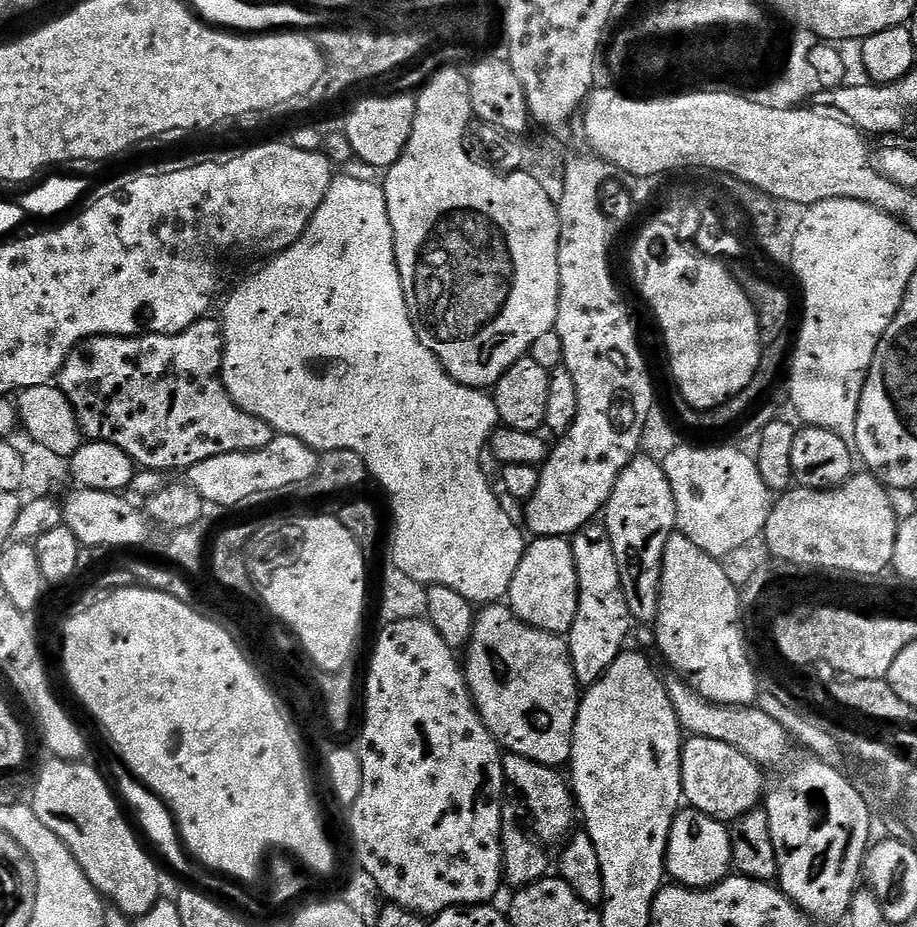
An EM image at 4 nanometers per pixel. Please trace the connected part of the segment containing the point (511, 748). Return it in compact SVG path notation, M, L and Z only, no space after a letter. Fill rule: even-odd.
M497 602L477 615L466 655L468 661L465 659L462 667L476 711L501 749L514 756L530 758L535 764L544 764L547 768L559 769L560 764L567 765L572 758L574 722L582 699L582 688L576 682L567 643L559 635L539 632L522 623L511 607Z

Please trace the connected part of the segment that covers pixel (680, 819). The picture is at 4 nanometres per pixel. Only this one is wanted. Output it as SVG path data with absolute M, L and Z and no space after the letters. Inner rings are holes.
M681 810L676 814L676 821L672 824L670 838L668 839L668 863L666 872L672 876L677 885L693 890L707 890L716 887L721 880L728 879L732 862L732 841L733 837L723 823L712 820L706 814L693 810Z

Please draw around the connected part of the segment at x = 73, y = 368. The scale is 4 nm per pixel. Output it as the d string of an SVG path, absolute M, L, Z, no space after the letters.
M201 318L186 330L181 332L154 332L151 334L137 334L135 336L89 336L80 341L71 354L66 358L58 377L58 386L66 394L70 406L74 406L74 414L80 423L81 433L89 441L116 446L133 460L137 466L153 473L172 472L175 468L187 470L208 458L230 455L235 452L258 452L265 448L273 438L274 430L264 420L249 415L238 407L232 400L232 395L226 390L221 372L224 366L224 329L221 321Z

